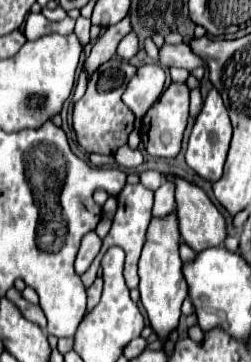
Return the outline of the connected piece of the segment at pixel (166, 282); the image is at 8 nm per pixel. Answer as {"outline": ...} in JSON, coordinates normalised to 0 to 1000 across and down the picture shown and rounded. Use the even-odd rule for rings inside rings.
{"outline":[[[705,583],[657,594],[649,605],[602,605],[586,633],[586,666],[570,677],[570,699],[554,715],[554,804],[562,837],[594,870],[602,903],[633,920],[641,936],[665,936],[673,914],[705,903],[721,876],[721,837],[745,820],[745,776],[729,771],[729,721],[713,710],[713,677],[729,655],[713,649],[713,605]]]}

